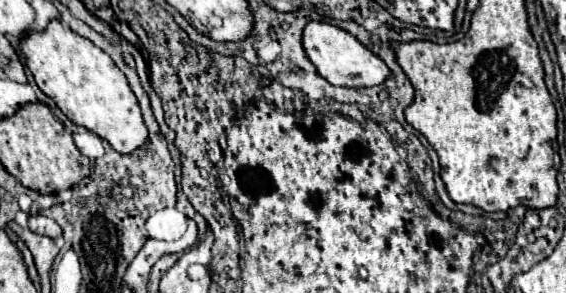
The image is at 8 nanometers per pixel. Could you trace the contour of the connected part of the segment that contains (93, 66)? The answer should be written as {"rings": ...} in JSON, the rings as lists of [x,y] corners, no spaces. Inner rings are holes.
{"rings":[[[53,20],[43,32],[29,32],[21,38],[21,52],[37,86],[73,124],[107,140],[121,154],[131,154],[147,142],[147,126],[125,74],[91,40],[75,34],[63,22]]]}

